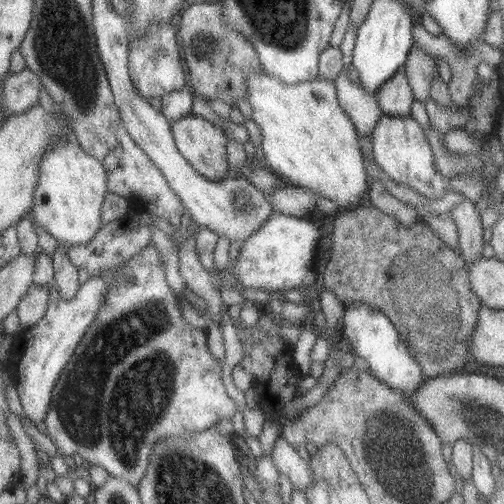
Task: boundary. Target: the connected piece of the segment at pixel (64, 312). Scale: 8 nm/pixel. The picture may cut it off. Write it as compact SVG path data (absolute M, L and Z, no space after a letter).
M119 263L113 269L101 271L101 275L99 273L91 275L79 285L77 292L69 300L61 298L53 286L49 285L49 296L43 317L31 327L20 329L12 335L8 358L4 365L9 371L11 383L16 388L25 418L32 421L33 425L45 419L53 383L59 377L59 372L69 360L81 336L91 324L91 320L95 318L95 312L101 306L105 288L109 288L109 284L115 280L117 272L123 270L123 266L125 263Z

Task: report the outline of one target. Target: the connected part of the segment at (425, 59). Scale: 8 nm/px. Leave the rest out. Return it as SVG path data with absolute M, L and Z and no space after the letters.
M413 42L402 67L413 99L425 104L430 100L428 93L434 82L433 74L436 74L435 60L423 53Z

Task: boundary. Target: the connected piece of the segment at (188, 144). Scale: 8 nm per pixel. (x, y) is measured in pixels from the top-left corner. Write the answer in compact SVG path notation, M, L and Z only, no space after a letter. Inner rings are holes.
M187 116L170 123L171 136L179 154L207 180L220 181L227 172L226 142L227 138L219 127L200 116Z

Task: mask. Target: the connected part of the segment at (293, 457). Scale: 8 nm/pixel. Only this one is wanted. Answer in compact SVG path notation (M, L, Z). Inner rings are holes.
M279 437L272 449L269 456L273 467L279 476L283 474L290 481L293 490L303 492L308 485L311 485L310 464L307 460L303 460L293 447Z

